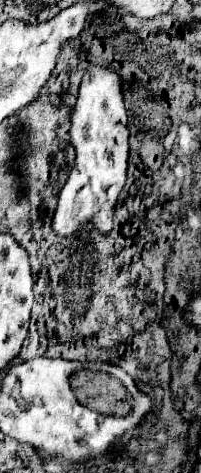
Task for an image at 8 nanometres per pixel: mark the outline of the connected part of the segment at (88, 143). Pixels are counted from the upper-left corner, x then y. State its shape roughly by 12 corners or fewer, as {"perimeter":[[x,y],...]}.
{"perimeter":[[90,64],[70,116],[76,164],[56,234],[114,226],[126,182],[122,84]]}

